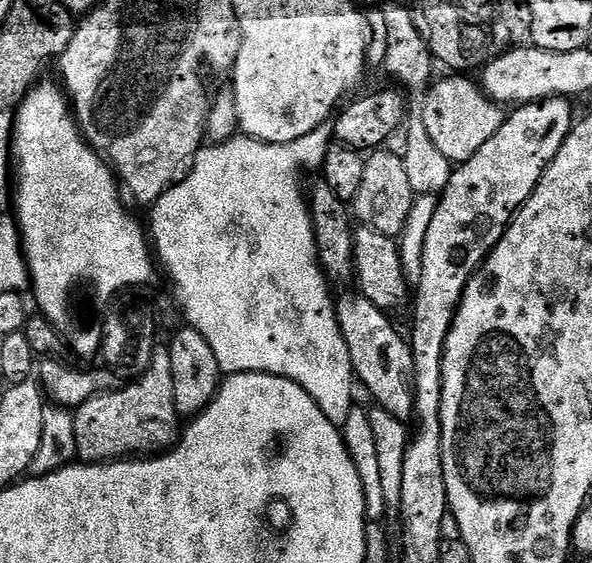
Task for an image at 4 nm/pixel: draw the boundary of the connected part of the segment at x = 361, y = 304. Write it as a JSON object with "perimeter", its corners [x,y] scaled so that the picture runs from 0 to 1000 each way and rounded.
{"perimeter":[[[603,517],[569,529],[568,558],[573,588],[588,616],[600,671],[632,703],[630,718],[655,730],[672,750],[694,746],[699,732],[699,654],[691,604],[659,579],[654,558],[635,538]]]}

